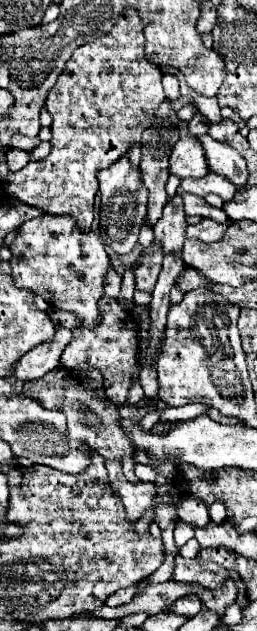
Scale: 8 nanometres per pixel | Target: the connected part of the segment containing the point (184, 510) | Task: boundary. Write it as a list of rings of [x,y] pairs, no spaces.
[[[183,498],[183,500],[177,504],[177,512],[179,512],[179,520],[181,520],[181,522],[191,524],[191,526],[195,526],[195,528],[207,528],[209,522],[211,522],[205,504],[201,504],[201,502],[195,500],[195,498]]]

